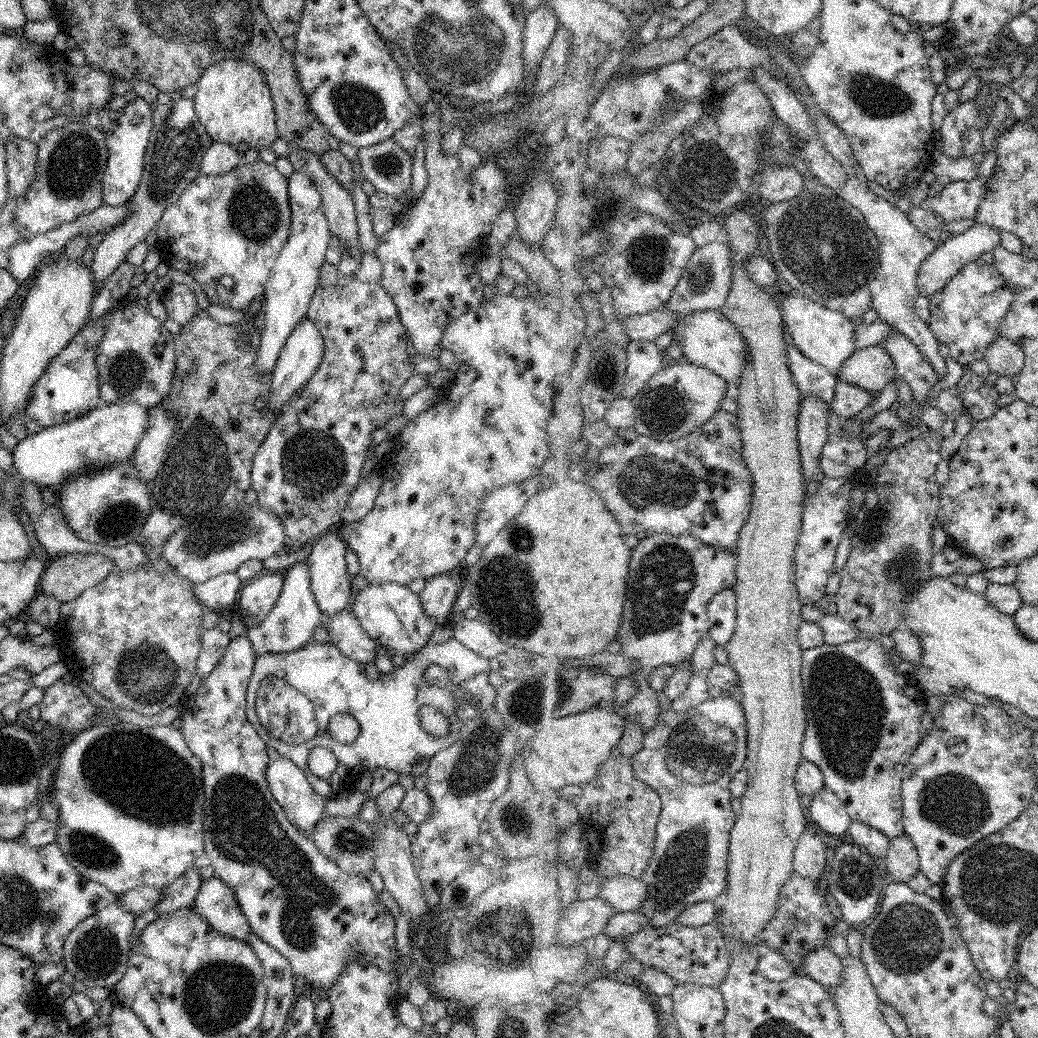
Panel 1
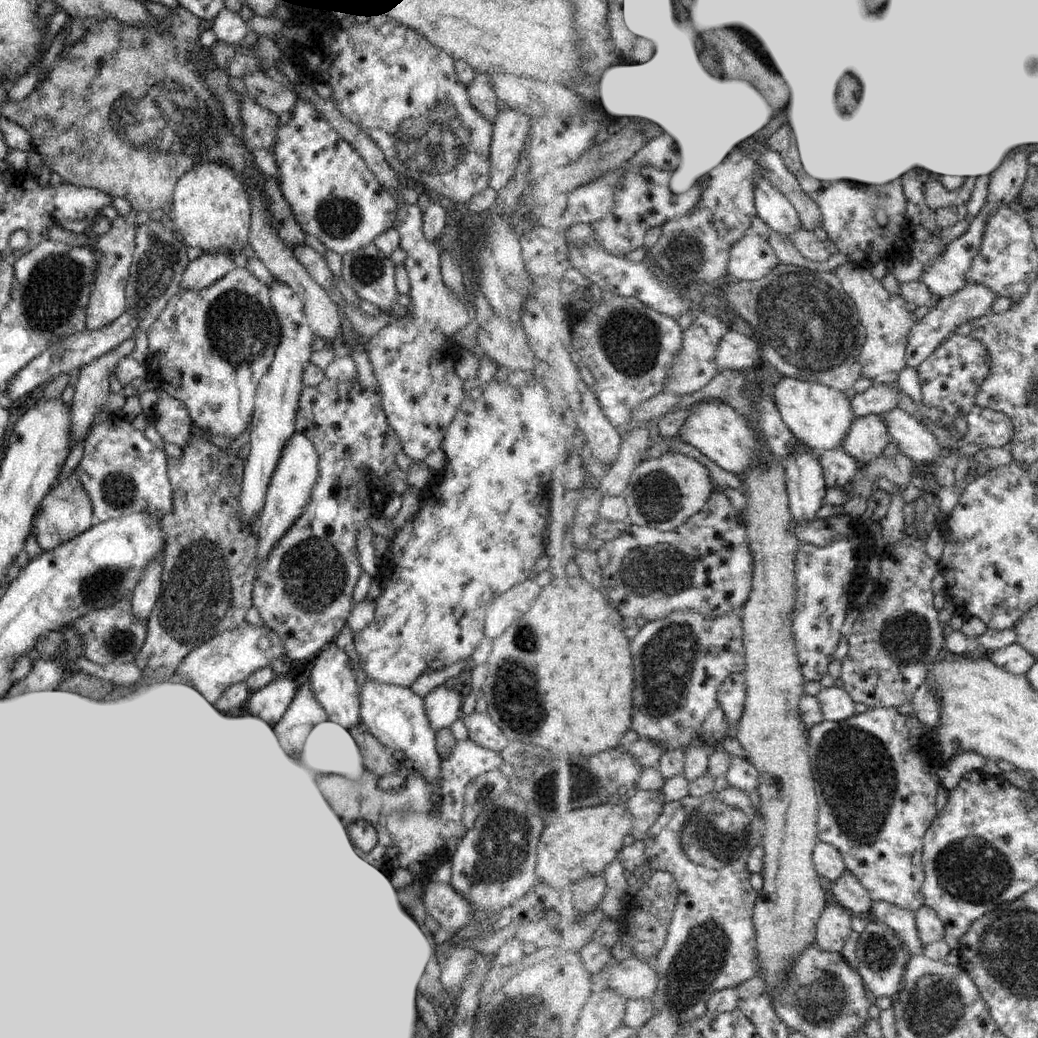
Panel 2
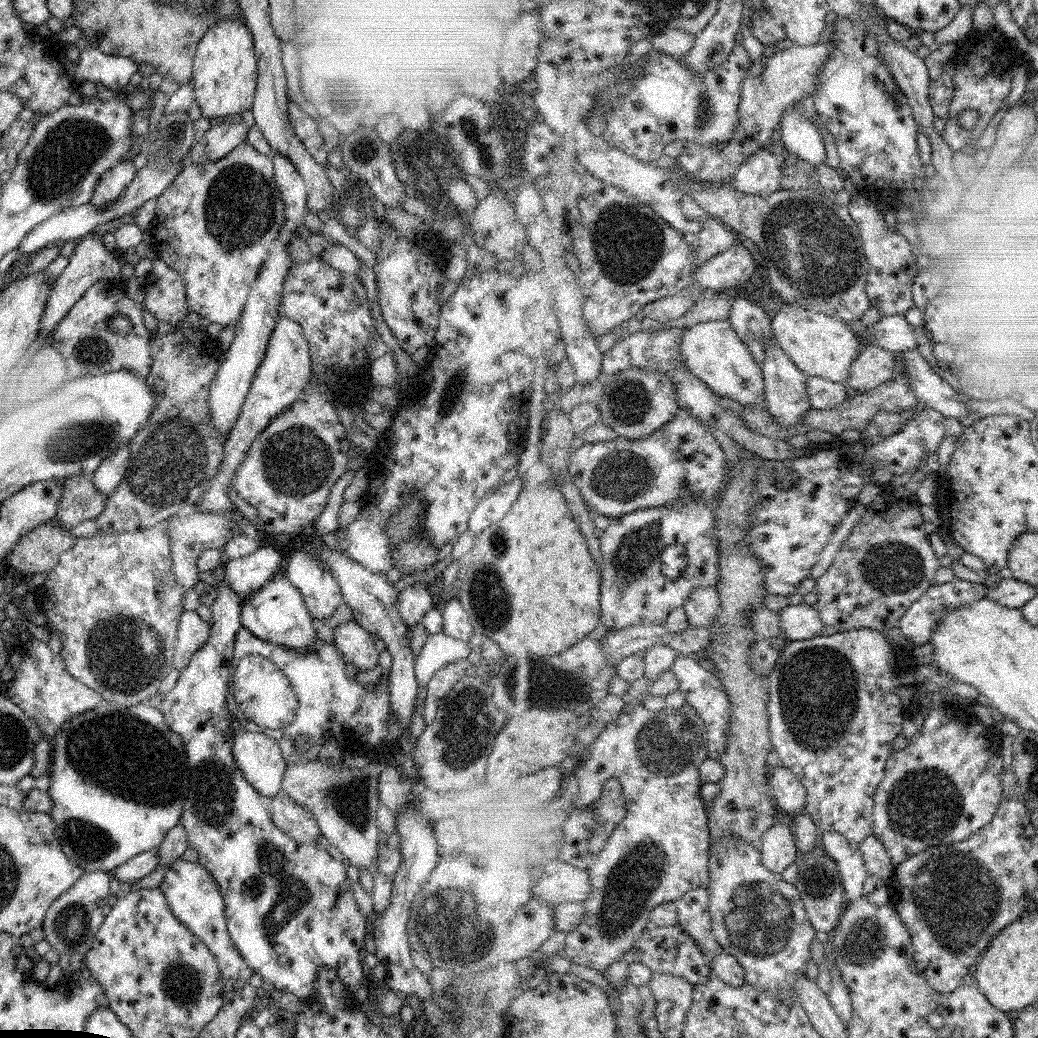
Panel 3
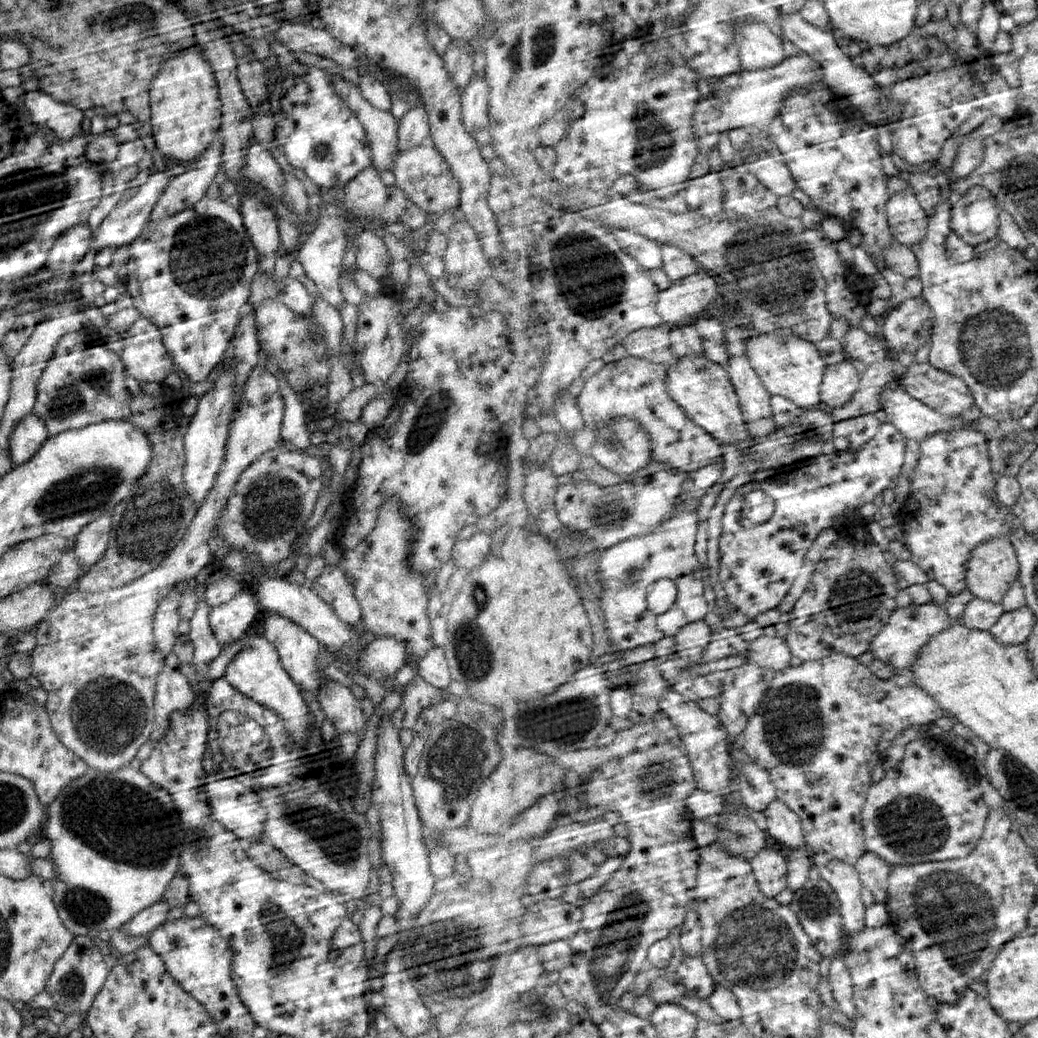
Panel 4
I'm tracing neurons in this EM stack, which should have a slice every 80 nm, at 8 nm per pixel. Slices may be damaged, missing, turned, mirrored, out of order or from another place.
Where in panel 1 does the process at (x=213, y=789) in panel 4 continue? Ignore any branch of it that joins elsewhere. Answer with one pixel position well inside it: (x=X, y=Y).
(x=302, y=806)

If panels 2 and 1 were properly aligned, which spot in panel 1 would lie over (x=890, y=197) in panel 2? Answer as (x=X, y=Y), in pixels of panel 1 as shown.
(x=914, y=126)

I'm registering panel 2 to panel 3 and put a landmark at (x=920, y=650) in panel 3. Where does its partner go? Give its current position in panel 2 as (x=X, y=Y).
(x=939, y=723)

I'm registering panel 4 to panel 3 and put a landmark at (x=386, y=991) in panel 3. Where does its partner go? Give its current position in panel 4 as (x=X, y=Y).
(x=393, y=1028)

